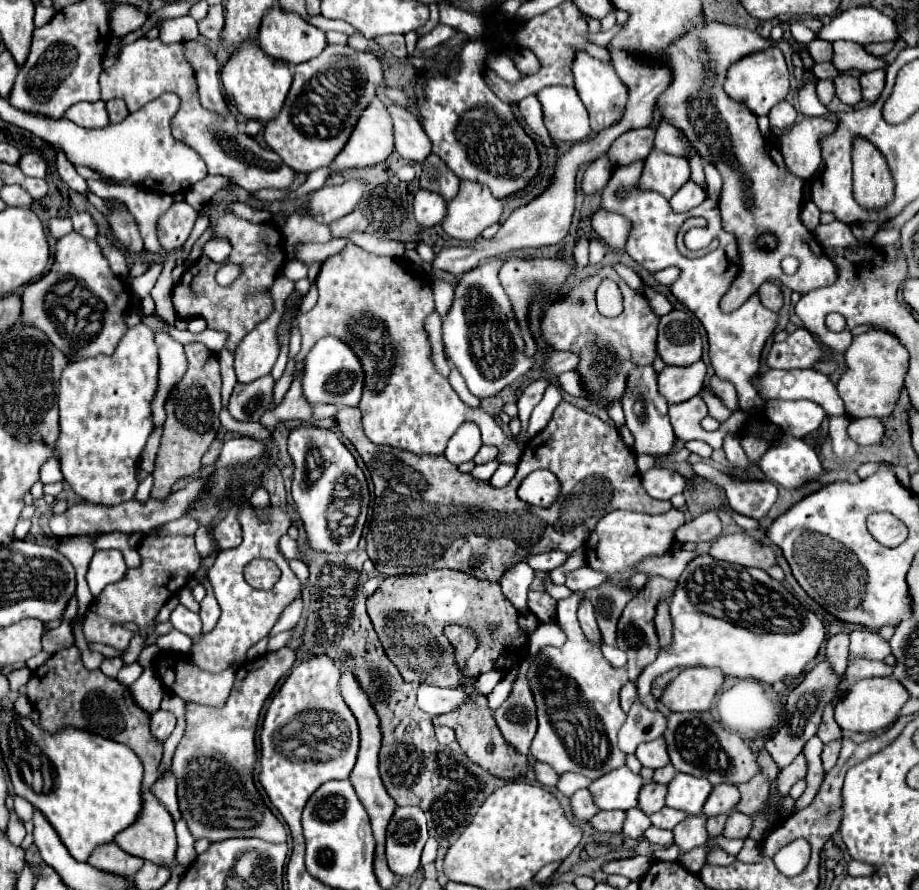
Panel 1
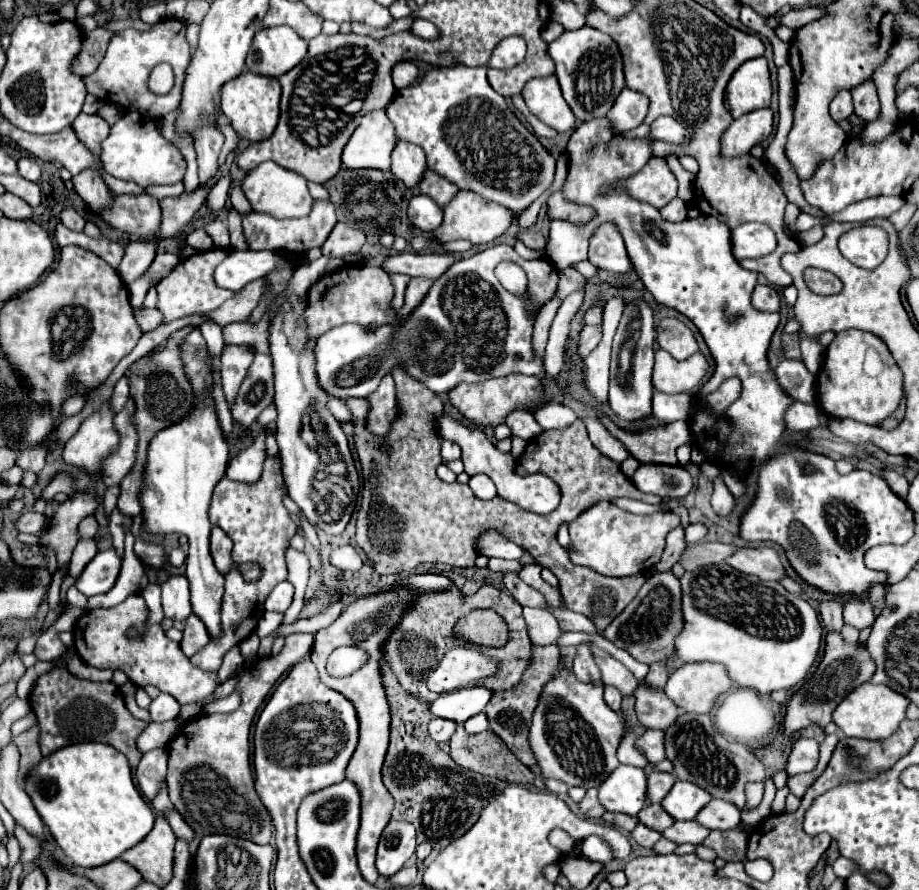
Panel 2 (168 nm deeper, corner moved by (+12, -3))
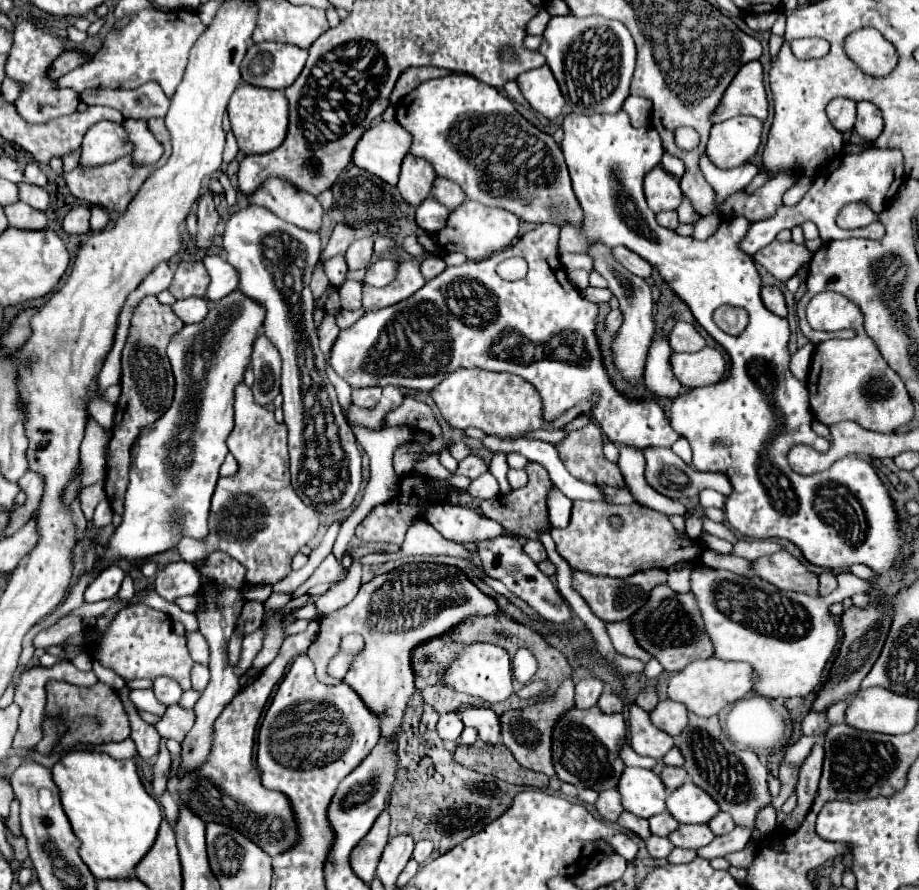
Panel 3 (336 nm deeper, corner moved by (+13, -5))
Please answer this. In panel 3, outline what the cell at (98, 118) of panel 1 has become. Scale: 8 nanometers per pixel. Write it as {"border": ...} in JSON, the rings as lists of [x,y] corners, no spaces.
{"border":[[[98,122],[94,124],[82,142],[82,166],[102,166],[114,162],[132,152],[128,132],[120,122]]]}

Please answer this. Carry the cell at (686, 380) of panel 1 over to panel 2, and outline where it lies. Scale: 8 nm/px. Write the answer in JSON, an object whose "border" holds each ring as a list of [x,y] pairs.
{"border":[[[655,352],[653,388],[663,394],[679,394],[695,390],[707,374],[707,360],[703,354],[693,354],[687,360],[675,360],[667,352]]]}

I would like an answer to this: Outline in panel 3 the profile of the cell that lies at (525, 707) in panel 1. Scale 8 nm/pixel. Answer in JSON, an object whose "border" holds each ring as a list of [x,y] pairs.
{"border":[[[568,678],[552,698],[542,700],[534,706],[526,706],[522,710],[510,710],[502,716],[502,742],[514,754],[514,758],[536,772],[544,772],[548,776],[556,776],[552,764],[552,732],[566,710],[574,708],[574,682]]]}

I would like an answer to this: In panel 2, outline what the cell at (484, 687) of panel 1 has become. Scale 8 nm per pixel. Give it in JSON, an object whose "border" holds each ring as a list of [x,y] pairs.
{"border":[[[469,686],[449,694],[441,694],[437,700],[429,702],[429,712],[453,722],[465,722],[477,712],[483,712],[489,698],[491,692],[485,686]]]}

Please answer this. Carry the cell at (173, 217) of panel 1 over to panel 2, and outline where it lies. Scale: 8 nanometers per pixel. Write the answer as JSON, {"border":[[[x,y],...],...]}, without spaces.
{"border":[[[149,194],[115,196],[115,204],[103,212],[103,218],[113,228],[145,242],[153,240],[161,230],[161,206]]]}

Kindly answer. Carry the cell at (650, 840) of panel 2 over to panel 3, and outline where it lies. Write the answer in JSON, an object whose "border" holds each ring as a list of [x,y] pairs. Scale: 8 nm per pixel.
{"border":[[[652,834],[652,838],[646,840],[646,848],[648,848],[650,856],[654,856],[654,858],[666,858],[666,856],[672,852],[674,844],[672,844],[668,838],[654,836],[654,834]]]}

